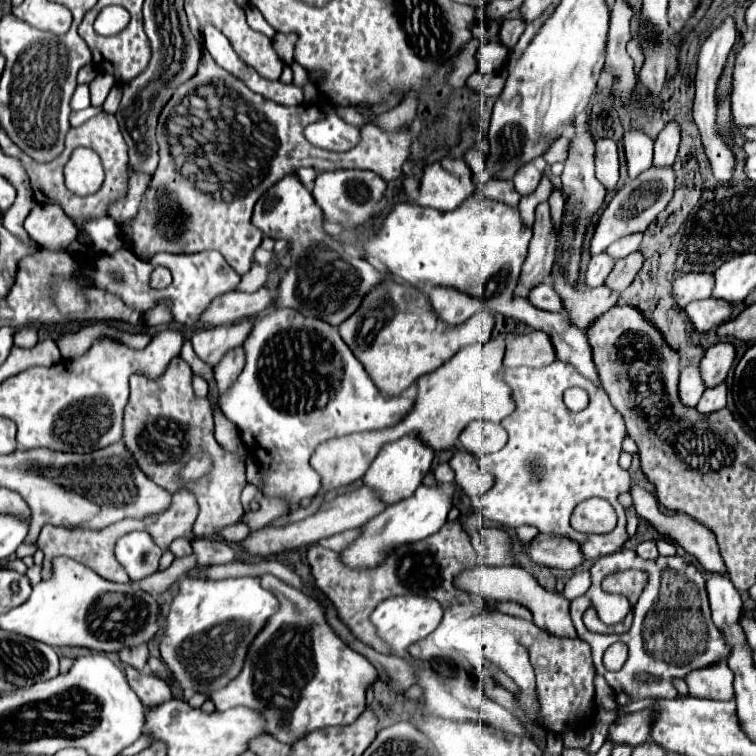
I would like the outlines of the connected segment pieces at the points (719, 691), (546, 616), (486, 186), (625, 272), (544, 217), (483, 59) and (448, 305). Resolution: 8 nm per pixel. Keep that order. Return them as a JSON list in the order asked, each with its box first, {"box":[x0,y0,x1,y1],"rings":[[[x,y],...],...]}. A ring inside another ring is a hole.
[{"box":[685,661,735,701],"rings":[[[725,661],[701,671],[689,673],[685,683],[689,685],[691,697],[717,699],[717,701],[731,701],[735,697],[733,671],[727,667]]]},{"box":[455,567,577,637],"rings":[[[477,567],[477,569],[471,569],[471,571],[463,571],[457,579],[455,579],[455,585],[463,591],[469,591],[469,593],[479,593],[487,599],[493,599],[493,601],[515,601],[515,603],[521,603],[525,605],[531,613],[533,613],[533,619],[535,619],[535,625],[551,635],[557,635],[557,637],[577,637],[577,631],[573,627],[573,621],[569,617],[569,601],[561,595],[561,593],[549,593],[545,591],[531,573],[527,573],[525,569],[519,569],[519,567]]]},{"box":[481,179,521,207],"rings":[[[487,179],[483,185],[481,185],[481,193],[489,199],[495,199],[495,201],[501,201],[501,203],[507,203],[511,207],[515,207],[521,199],[521,195],[515,191],[515,187],[511,185],[511,181],[505,181],[505,179]]]},{"box":[603,251,643,293],"rings":[[[639,251],[633,253],[631,257],[625,257],[623,261],[617,261],[613,271],[609,273],[609,277],[605,279],[603,285],[607,285],[611,291],[623,293],[631,285],[631,281],[635,279],[635,275],[641,269],[641,265],[643,265],[643,255]]]},{"box":[517,203,555,297],"rings":[[[539,203],[535,211],[535,225],[533,225],[533,239],[529,243],[529,255],[523,263],[523,271],[519,277],[517,293],[519,297],[527,297],[533,285],[547,281],[553,261],[555,261],[555,225],[549,213],[549,203]]]},{"box":[477,41,509,75],"rings":[[[487,41],[479,47],[477,51],[477,69],[487,75],[487,73],[497,73],[505,69],[509,61],[509,49],[501,41]]]},{"box":[429,287,483,325],"rings":[[[433,287],[429,299],[435,313],[451,325],[459,325],[483,309],[483,303],[479,299],[469,297],[467,293],[459,293],[451,287]]]}]

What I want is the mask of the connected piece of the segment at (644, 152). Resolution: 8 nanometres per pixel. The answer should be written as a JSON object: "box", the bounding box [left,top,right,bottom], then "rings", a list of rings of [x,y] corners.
{"box":[623,127,653,179],"rings":[[[629,127],[623,133],[623,149],[627,159],[627,175],[629,179],[639,177],[643,171],[651,167],[653,161],[653,139],[641,127]]]}

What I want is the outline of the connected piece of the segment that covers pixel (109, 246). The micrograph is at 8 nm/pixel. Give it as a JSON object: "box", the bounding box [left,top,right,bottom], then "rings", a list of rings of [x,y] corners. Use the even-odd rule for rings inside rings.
{"box":[85,217,123,255],"rings":[[[111,217],[93,219],[91,223],[87,223],[85,229],[87,229],[87,235],[91,237],[97,253],[111,255],[123,247],[121,229],[117,227],[117,223]]]}

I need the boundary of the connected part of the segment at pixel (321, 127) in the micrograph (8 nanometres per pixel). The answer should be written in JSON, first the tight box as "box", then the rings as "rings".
{"box":[303,107,359,153],"rings":[[[331,107],[323,109],[325,117],[307,125],[303,135],[305,139],[325,151],[335,151],[343,153],[353,149],[359,143],[359,129],[341,121]]]}

